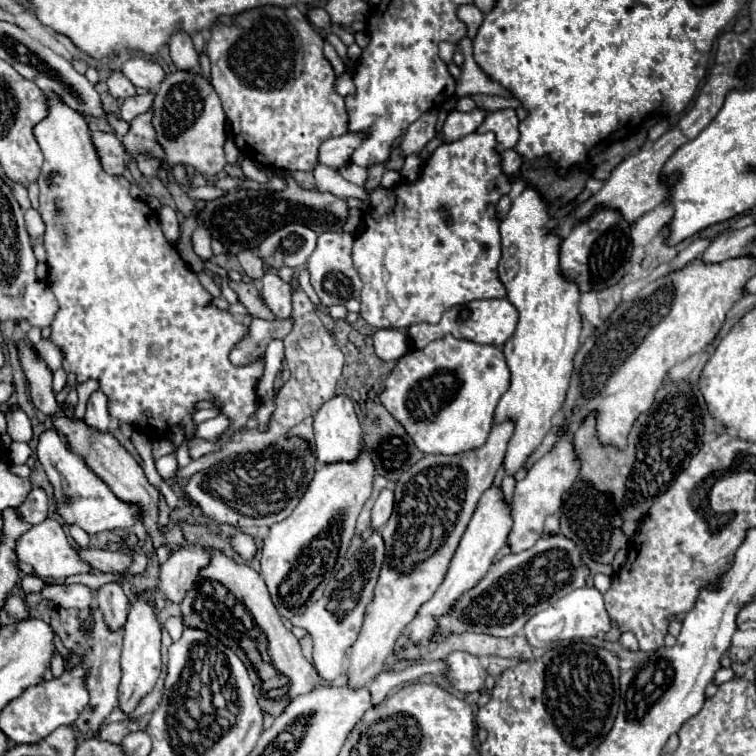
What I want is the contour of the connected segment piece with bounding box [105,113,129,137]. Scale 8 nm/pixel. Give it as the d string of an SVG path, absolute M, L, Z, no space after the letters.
M107 113L105 119L107 119L107 123L115 129L115 133L117 133L119 137L123 137L123 135L129 131L129 123L123 121L119 115L115 115L115 113Z

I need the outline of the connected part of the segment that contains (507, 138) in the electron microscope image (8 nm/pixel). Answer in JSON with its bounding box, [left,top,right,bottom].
[477,109,519,151]

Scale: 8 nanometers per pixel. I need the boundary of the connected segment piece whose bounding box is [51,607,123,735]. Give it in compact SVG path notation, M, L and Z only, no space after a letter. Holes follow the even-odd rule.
M51 607L51 627L53 627L55 635L61 639L61 643L71 653L79 653L79 657L83 657L83 665L87 665L87 681L83 681L83 683L87 685L87 691L89 691L89 703L87 703L89 709L83 709L83 713L79 713L75 727L85 735L95 733L99 723L103 723L103 719L117 705L117 689L119 689L119 681L121 681L119 661L121 661L123 629L111 631L103 619L103 613L99 613L99 607L89 607L89 609ZM87 617L93 619L91 633L83 633L83 621L87 621Z

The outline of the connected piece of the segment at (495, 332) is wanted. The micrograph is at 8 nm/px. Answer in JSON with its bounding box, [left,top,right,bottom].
[407,299,517,349]

